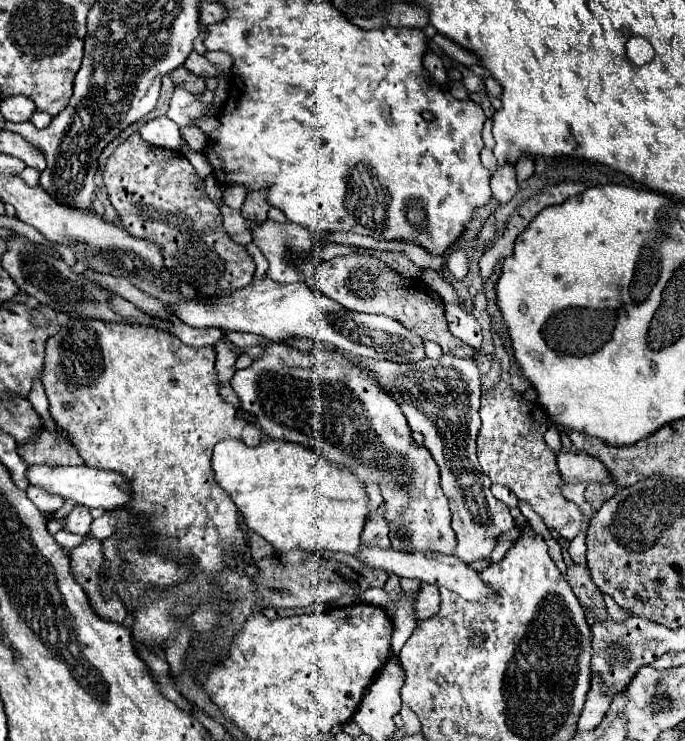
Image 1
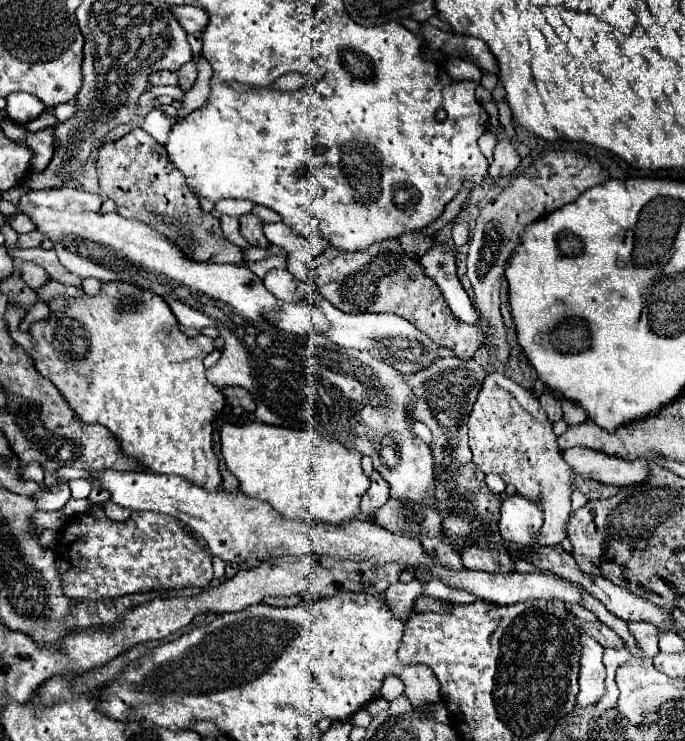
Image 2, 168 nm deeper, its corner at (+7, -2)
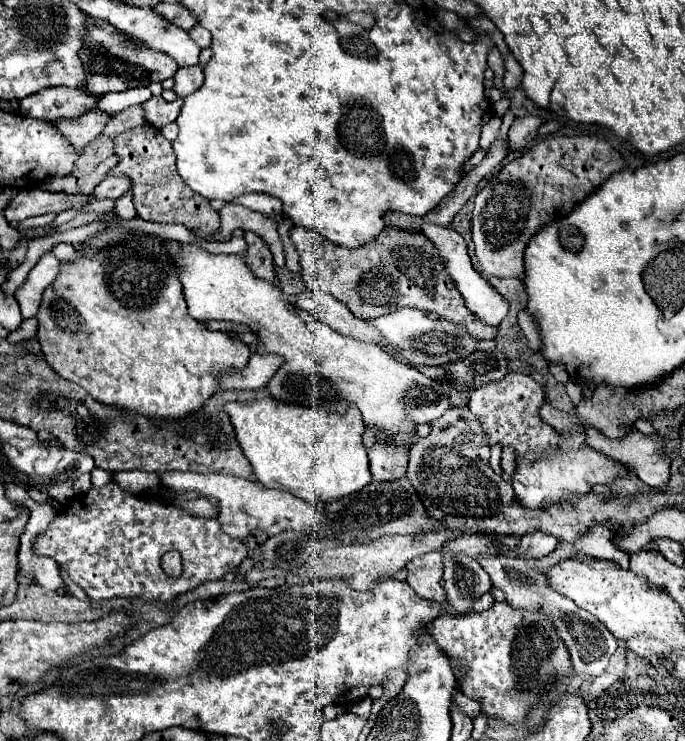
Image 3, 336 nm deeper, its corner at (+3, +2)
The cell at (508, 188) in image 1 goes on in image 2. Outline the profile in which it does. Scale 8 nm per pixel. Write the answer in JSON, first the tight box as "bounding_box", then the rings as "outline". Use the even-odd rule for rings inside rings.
{"bounding_box":[488,135,520,181],"outline":[[[500,135],[500,141],[494,149],[494,161],[492,161],[488,173],[496,181],[500,177],[512,175],[512,171],[518,167],[518,163],[520,163],[520,155],[516,151],[516,145],[506,135]]]}

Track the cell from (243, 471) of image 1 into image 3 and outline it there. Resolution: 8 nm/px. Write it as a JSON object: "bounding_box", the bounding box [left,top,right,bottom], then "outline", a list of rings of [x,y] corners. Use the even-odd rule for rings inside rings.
{"bounding_box":[224,395,372,505],"outline":[[[262,395],[254,403],[226,403],[224,411],[232,421],[244,457],[264,487],[272,489],[276,483],[294,497],[326,505],[364,489],[372,481],[362,445],[364,425],[356,407],[340,417],[314,407],[288,407]]]}

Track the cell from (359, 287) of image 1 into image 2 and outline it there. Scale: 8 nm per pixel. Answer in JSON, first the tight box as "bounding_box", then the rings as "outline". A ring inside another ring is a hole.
{"bounding_box":[308,239,486,359],"outline":[[[386,239],[364,251],[348,253],[334,247],[324,249],[308,261],[308,275],[318,285],[320,295],[346,313],[396,313],[428,333],[438,345],[456,351],[460,359],[472,359],[476,349],[484,345],[486,333],[478,325],[458,321],[438,285],[424,273],[418,259],[406,255],[398,239]]]}

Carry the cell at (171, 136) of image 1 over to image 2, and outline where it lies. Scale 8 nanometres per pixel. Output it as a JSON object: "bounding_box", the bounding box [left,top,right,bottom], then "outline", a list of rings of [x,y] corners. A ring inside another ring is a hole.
{"bounding_box":[142,109,182,145],"outline":[[[152,109],[152,111],[148,113],[148,117],[144,119],[144,123],[142,123],[142,129],[144,129],[146,133],[150,133],[160,145],[166,145],[168,133],[170,133],[170,129],[172,129],[172,125],[174,125],[176,119],[182,119],[182,113],[180,113],[180,111],[178,111],[176,117],[168,117],[168,115],[166,115],[164,111],[160,111],[160,109]]]}

